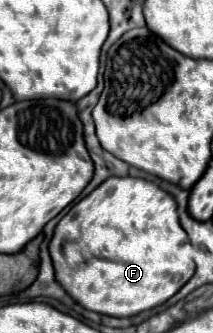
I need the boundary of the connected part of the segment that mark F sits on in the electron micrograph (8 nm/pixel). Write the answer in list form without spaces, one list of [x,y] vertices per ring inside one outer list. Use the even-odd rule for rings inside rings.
[[[110,177],[80,199],[56,225],[50,241],[50,257],[54,261],[56,279],[70,297],[90,311],[112,317],[134,317],[166,303],[194,275],[192,245],[180,225],[174,197],[154,183],[134,177]]]

